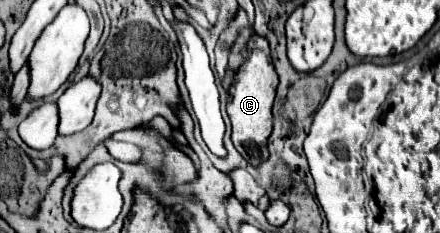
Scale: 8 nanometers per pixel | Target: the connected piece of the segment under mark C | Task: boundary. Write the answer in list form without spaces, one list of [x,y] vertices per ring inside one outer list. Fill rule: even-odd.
[[[253,35],[247,43],[247,51],[245,51],[245,63],[241,65],[241,69],[235,75],[235,81],[229,89],[229,99],[227,99],[227,113],[231,117],[231,125],[233,125],[233,145],[235,149],[243,155],[243,159],[257,167],[263,161],[267,161],[269,153],[267,153],[267,139],[273,131],[273,99],[275,99],[275,91],[277,91],[277,73],[275,67],[271,63],[271,55],[269,55],[269,43],[267,39]]]

